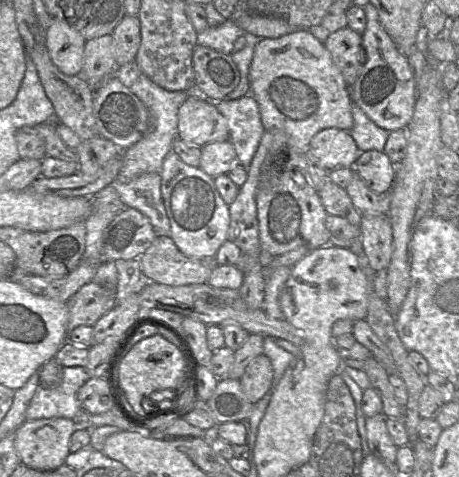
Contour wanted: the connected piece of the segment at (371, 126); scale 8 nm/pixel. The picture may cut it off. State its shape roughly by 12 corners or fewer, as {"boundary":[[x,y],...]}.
{"boundary":[[356,104],[349,131],[358,149],[384,151],[389,133]]}

